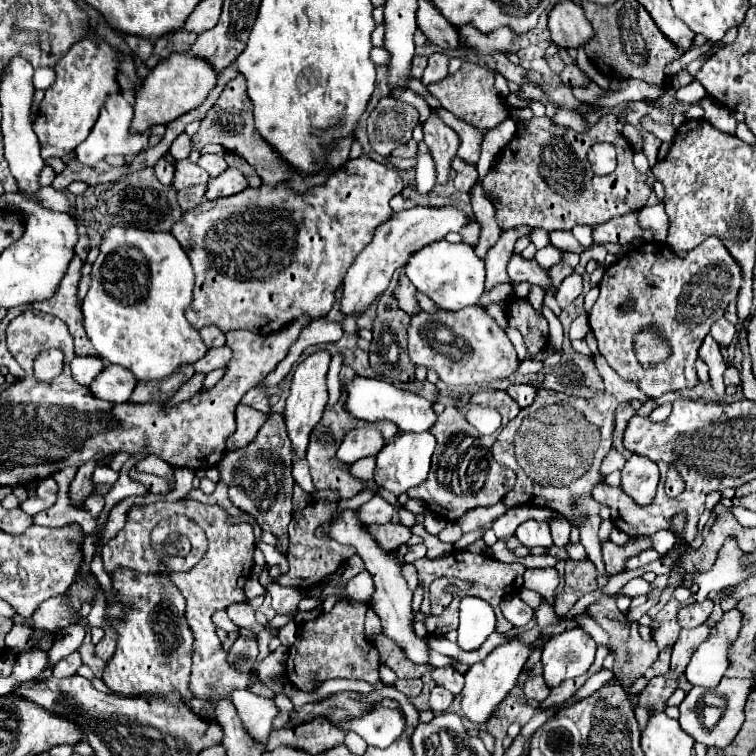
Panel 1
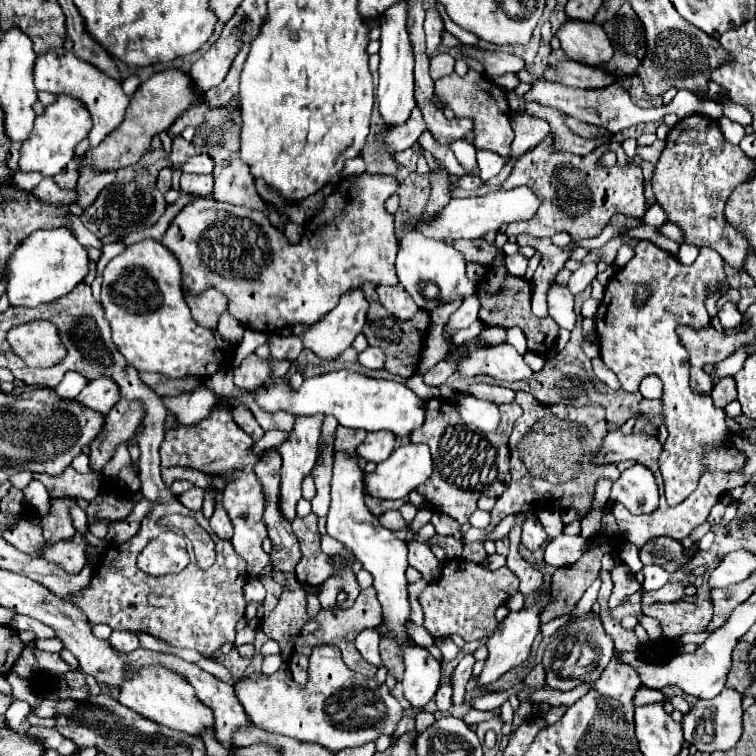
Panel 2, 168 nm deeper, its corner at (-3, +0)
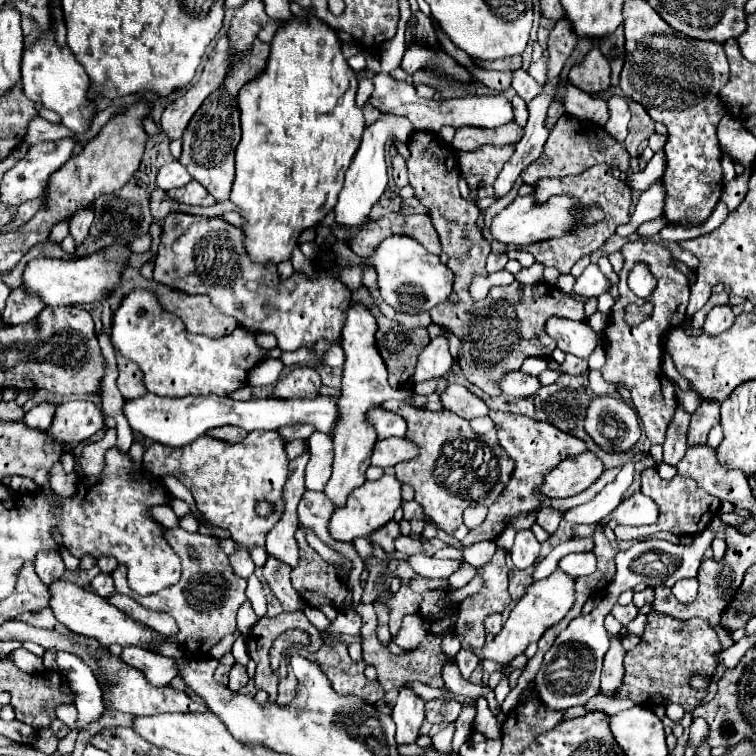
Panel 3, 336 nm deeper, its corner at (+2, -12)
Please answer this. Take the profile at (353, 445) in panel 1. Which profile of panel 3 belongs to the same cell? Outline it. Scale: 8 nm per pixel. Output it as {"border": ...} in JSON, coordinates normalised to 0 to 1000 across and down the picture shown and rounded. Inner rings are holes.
{"border":[[[536,579],[499,582],[491,603],[491,616],[501,616],[501,619],[522,616],[528,611],[549,606],[552,601],[554,601],[554,590],[546,587],[544,582],[536,582]]]}

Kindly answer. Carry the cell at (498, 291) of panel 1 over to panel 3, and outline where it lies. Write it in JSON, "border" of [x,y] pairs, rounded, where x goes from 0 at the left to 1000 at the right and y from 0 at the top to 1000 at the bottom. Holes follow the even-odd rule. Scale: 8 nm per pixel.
{"border":[[[589,444],[573,447],[570,455],[565,455],[565,460],[560,460],[560,466],[554,468],[546,505],[583,500],[586,495],[591,495],[597,481],[599,481],[599,474],[597,474],[594,460],[591,460],[591,447]]]}

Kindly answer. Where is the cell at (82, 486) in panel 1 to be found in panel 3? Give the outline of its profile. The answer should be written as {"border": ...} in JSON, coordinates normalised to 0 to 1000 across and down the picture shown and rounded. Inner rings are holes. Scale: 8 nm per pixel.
{"border":[[[52,730],[46,741],[46,757],[60,775],[78,767],[86,757],[86,746],[75,730]]]}

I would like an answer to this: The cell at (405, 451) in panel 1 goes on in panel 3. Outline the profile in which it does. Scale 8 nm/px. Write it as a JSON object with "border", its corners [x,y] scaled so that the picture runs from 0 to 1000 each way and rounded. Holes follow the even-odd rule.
{"border":[[[507,630],[496,638],[483,638],[480,643],[470,646],[459,667],[451,672],[443,672],[443,677],[435,685],[435,706],[440,714],[448,717],[467,717],[470,712],[488,712],[496,701],[509,696],[515,688],[520,688],[522,675],[530,669],[530,638],[522,630]]]}

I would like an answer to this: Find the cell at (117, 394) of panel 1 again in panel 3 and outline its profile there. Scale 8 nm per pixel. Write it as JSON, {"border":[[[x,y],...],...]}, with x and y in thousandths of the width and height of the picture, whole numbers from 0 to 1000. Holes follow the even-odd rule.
{"border":[[[97,529],[75,537],[62,574],[73,587],[99,590],[136,569],[136,548],[123,532]]]}

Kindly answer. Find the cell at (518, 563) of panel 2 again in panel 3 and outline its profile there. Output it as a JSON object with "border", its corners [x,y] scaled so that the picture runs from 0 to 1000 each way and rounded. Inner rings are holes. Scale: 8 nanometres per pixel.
{"border":[[[671,696],[660,709],[656,712],[656,717],[659,722],[667,724],[672,729],[676,726],[679,721],[680,713],[683,709],[683,702],[680,698]]]}

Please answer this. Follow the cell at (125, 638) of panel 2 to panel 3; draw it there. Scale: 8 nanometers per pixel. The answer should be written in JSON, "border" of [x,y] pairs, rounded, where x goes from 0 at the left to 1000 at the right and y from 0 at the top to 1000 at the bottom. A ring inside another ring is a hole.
{"border":[[[163,857],[160,873],[165,878],[171,878],[173,884],[189,889],[189,894],[194,897],[194,902],[205,905],[208,910],[224,905],[224,899],[231,894],[231,878],[210,865],[200,865],[194,860],[187,857]]]}

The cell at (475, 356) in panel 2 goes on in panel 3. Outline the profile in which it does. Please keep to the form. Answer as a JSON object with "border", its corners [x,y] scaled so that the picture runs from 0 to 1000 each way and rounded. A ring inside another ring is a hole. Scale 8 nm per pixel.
{"border":[[[687,489],[687,492],[673,492],[663,503],[663,513],[665,513],[665,521],[681,524],[681,526],[700,526],[716,513],[716,505],[713,505],[713,497],[702,497]]]}

